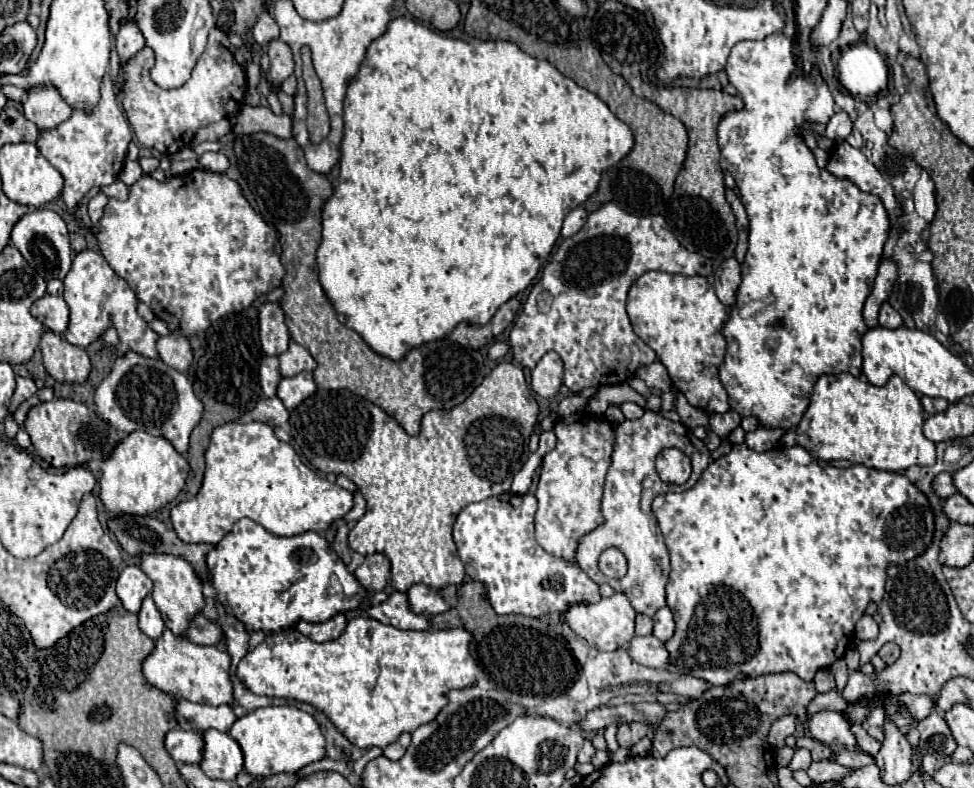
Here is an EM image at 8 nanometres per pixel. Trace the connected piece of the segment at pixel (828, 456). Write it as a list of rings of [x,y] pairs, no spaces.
[[[851,373],[841,375],[821,375],[819,381],[813,387],[811,403],[797,425],[797,445],[807,449],[815,459],[833,461],[833,459],[847,459],[851,463],[861,463],[865,467],[873,467],[879,471],[905,471],[913,465],[925,467],[935,463],[935,443],[931,443],[923,435],[923,423],[925,423],[925,411],[921,405],[921,399],[899,375],[893,375],[887,385],[875,387],[865,379],[853,377]]]

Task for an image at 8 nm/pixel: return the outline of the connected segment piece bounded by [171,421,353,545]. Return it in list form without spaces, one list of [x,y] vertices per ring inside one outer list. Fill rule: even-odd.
[[[251,421],[251,423],[225,423],[211,433],[209,449],[205,451],[205,477],[199,493],[179,503],[171,509],[171,521],[173,529],[185,543],[209,543],[215,545],[231,531],[231,527],[243,519],[249,517],[251,521],[259,523],[273,535],[301,535],[303,531],[315,531],[321,533],[331,527],[335,519],[343,519],[349,509],[353,507],[353,493],[337,487],[335,483],[327,481],[325,477],[311,471],[307,465],[301,463],[299,455],[289,443],[283,443],[275,437],[273,429],[267,423]]]

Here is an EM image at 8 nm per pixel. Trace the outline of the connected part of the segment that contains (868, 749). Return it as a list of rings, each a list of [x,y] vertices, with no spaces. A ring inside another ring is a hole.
[[[851,725],[851,729],[853,729],[853,735],[855,735],[855,739],[857,739],[857,745],[859,745],[859,749],[861,751],[865,751],[865,753],[869,753],[871,757],[875,757],[877,755],[877,751],[879,751],[879,747],[881,747],[881,743],[877,741],[877,739],[873,739],[873,737],[869,737],[867,733],[865,733],[865,729],[861,727],[861,725]]]

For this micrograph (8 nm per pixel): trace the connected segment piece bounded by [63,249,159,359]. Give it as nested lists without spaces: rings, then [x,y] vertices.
[[[81,251],[73,259],[73,267],[65,277],[65,293],[63,299],[69,305],[69,327],[65,331],[65,339],[71,345],[77,347],[89,347],[93,341],[99,339],[99,333],[105,333],[109,327],[115,327],[119,335],[119,349],[117,357],[127,355],[129,351],[135,351],[143,357],[157,359],[159,353],[155,351],[155,339],[159,339],[159,333],[155,333],[139,315],[137,315],[137,297],[131,291],[131,287],[115,275],[115,271],[109,267],[109,263],[97,253],[97,251]]]

